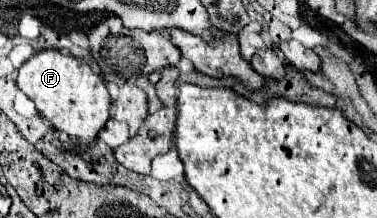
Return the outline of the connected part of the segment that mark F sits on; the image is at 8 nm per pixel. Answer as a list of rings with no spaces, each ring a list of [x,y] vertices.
[[[41,51],[19,67],[17,87],[35,103],[37,111],[53,123],[61,133],[67,133],[79,147],[87,147],[97,139],[97,133],[109,119],[111,97],[101,75],[77,57],[59,51]]]

